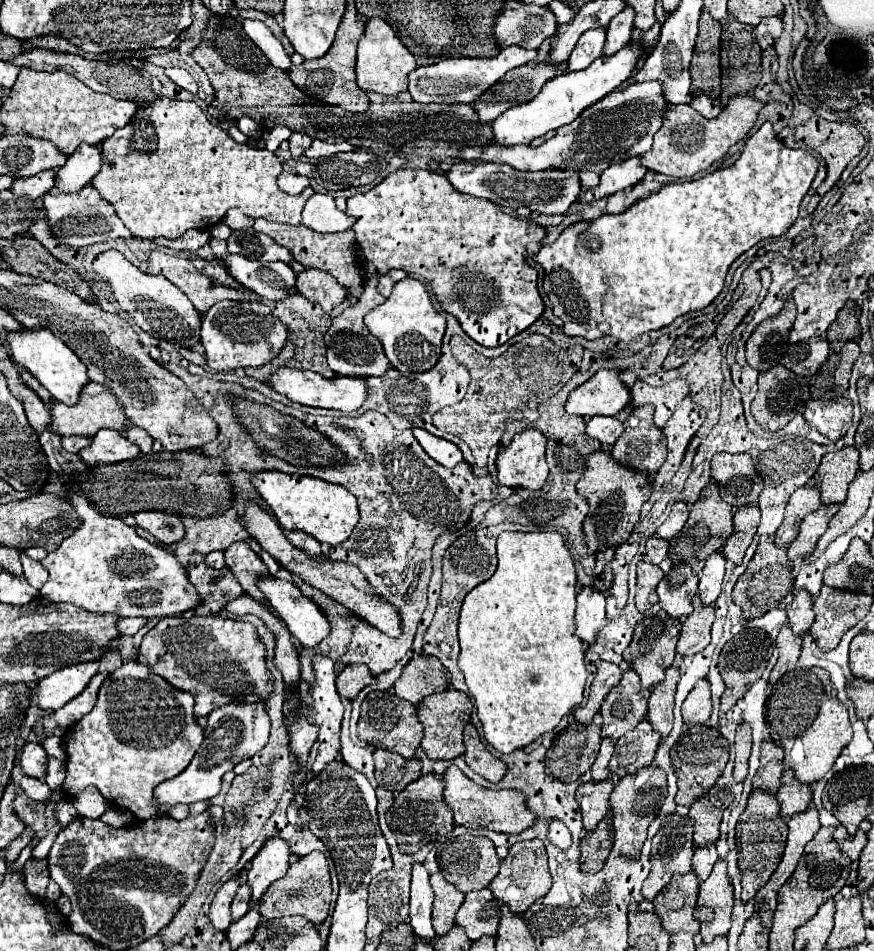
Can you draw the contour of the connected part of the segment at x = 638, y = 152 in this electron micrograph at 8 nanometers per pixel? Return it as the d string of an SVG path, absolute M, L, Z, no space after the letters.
M661 81L633 83L625 91L613 91L613 95L605 95L605 99L597 101L593 107L587 107L573 123L557 129L555 137L551 137L539 147L531 145L501 147L491 143L481 147L463 147L459 149L459 157L465 161L507 163L521 171L541 171L557 167L557 169L601 173L613 163L621 163L631 157L641 157L647 151L651 151L653 135L661 129L665 111L669 111L669 103L663 97Z

